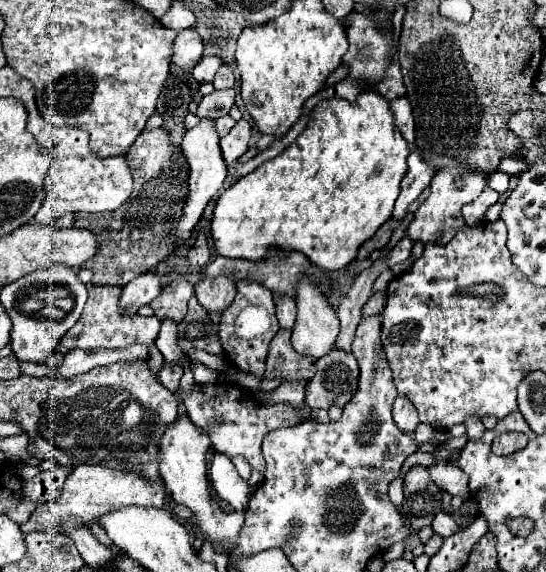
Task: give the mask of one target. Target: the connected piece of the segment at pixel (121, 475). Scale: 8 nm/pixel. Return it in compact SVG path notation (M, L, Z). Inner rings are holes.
M77 465L71 475L65 481L63 493L53 501L53 507L49 513L41 513L39 509L31 515L27 523L21 525L23 533L31 531L51 531L61 533L63 519L75 517L77 521L89 525L99 515L103 515L109 509L119 509L121 505L153 505L163 507L165 505L165 483L153 483L151 479L143 475L135 475L131 471L115 471L103 465Z

